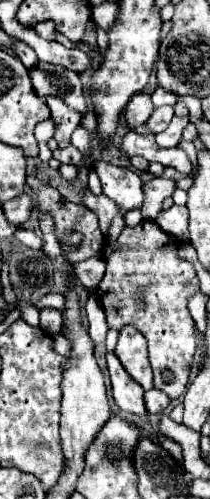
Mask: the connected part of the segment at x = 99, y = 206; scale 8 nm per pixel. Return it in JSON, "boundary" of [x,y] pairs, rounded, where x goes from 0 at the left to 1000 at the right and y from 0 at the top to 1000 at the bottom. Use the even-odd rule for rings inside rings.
{"boundary":[[[410,383],[400,407],[410,407],[419,419],[438,419],[438,423],[467,431],[476,459],[486,459],[486,467],[505,467],[514,455],[524,455],[524,447],[533,447],[533,439],[543,439],[543,431],[562,427],[562,415],[543,411],[543,403],[505,399],[505,391],[457,395],[457,391],[438,391],[429,383]]]}

